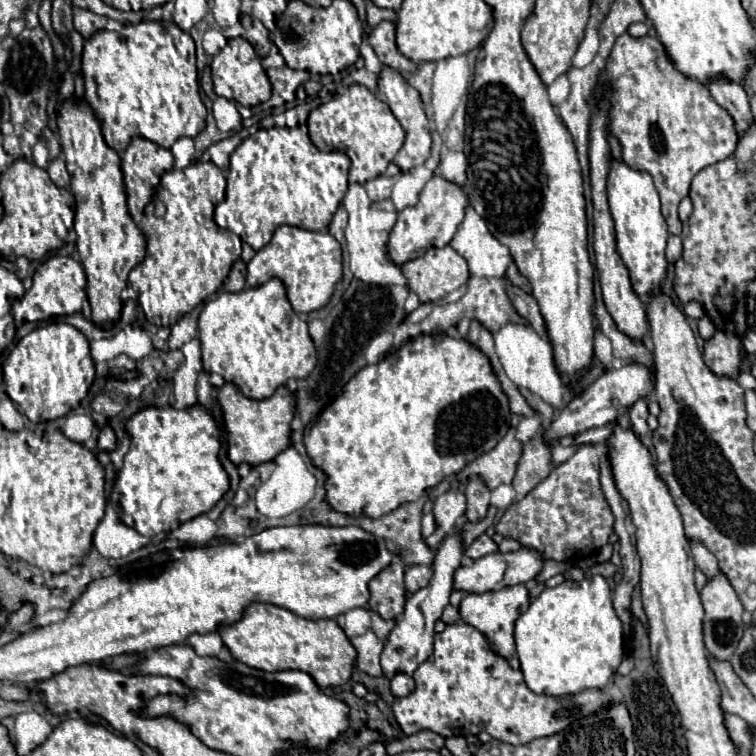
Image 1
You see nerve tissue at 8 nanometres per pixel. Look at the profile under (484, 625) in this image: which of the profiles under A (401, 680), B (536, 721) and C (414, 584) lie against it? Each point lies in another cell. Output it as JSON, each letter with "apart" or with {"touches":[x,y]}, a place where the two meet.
{"A":"apart","B":{"touches":[486,639]},"C":"apart"}

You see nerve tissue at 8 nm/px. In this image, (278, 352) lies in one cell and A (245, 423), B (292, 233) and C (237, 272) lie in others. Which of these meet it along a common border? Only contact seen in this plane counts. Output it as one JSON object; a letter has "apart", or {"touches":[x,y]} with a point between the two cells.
{"A":{"touches":[251,397]},"B":{"touches":[286,293]},"C":{"touches":[236,291]}}

